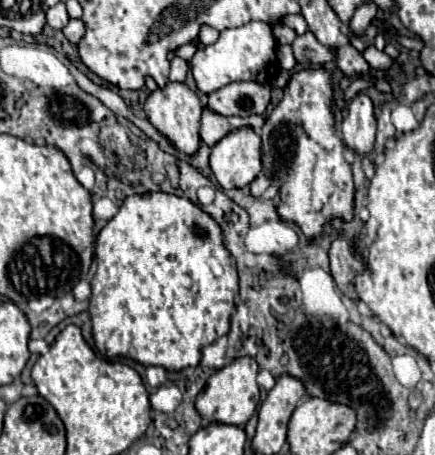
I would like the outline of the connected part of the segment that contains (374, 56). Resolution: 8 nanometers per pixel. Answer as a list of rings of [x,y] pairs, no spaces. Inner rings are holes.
[[[370,45],[370,47],[366,47],[364,51],[362,51],[362,57],[370,63],[370,67],[372,69],[388,69],[388,67],[392,67],[392,57],[388,57],[384,51],[378,51],[374,45]]]

